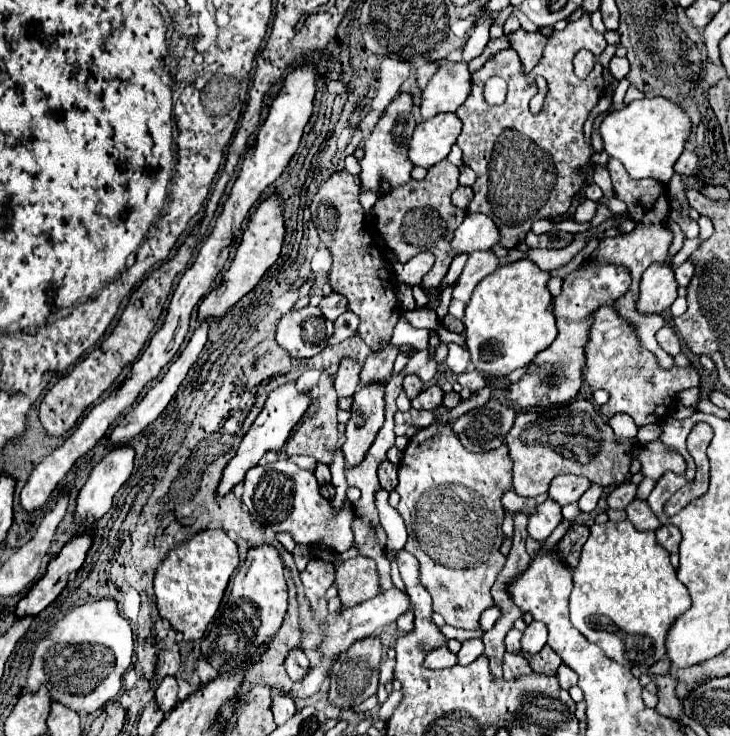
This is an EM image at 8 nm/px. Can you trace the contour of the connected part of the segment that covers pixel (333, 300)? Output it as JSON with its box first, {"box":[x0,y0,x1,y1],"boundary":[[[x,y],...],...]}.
{"box":[320,292,348,322],"boundary":[[[332,292],[330,296],[324,296],[324,298],[320,300],[320,310],[322,310],[322,314],[324,314],[328,320],[334,322],[340,314],[344,314],[344,312],[348,310],[346,304],[348,304],[348,302],[346,302],[344,296]]]}

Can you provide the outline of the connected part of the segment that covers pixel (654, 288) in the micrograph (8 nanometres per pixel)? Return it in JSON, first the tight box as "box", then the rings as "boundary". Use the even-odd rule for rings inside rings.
{"box":[640,262,678,312],"boundary":[[[670,262],[652,264],[646,268],[640,282],[640,312],[662,312],[672,306],[678,298],[678,282],[674,278],[674,268]]]}

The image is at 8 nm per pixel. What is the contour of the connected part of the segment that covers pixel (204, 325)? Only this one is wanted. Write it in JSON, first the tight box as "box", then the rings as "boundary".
{"box":[110,320,210,444],"boundary":[[[204,320],[204,322],[200,322],[198,324],[198,328],[194,330],[194,334],[192,334],[192,338],[190,338],[190,342],[186,344],[186,348],[182,350],[182,354],[174,360],[174,364],[168,368],[168,372],[162,376],[162,380],[158,380],[148,392],[146,392],[146,396],[120,420],[120,424],[112,430],[112,436],[110,436],[110,440],[114,440],[116,444],[126,444],[126,442],[130,442],[134,436],[138,436],[148,424],[152,424],[164,410],[166,410],[166,406],[168,406],[168,402],[174,398],[174,394],[176,394],[176,390],[180,388],[180,384],[182,384],[182,380],[186,378],[186,374],[188,374],[188,370],[190,370],[190,366],[196,362],[196,358],[198,358],[198,354],[200,354],[200,350],[204,348],[204,344],[206,344],[206,336],[208,336],[208,328],[210,328],[210,322],[208,320]]]}

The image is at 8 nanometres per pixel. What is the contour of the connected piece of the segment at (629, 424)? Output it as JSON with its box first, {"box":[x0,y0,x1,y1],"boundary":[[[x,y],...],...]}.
{"box":[608,414,638,442],"boundary":[[[616,414],[616,416],[612,416],[608,424],[612,426],[616,440],[620,440],[620,442],[632,440],[632,438],[636,436],[636,432],[638,432],[634,420],[632,420],[630,416],[626,416],[626,414]]]}

